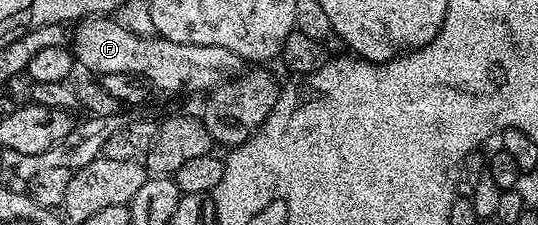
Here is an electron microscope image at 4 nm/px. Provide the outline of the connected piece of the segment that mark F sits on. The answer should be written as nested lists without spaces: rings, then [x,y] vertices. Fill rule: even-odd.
[[[89,16],[75,23],[76,31],[72,34],[70,49],[76,56],[77,63],[81,67],[85,66],[85,71],[96,76],[113,74],[114,72],[126,72],[127,74],[140,74],[147,78],[153,87],[160,90],[180,90],[183,86],[188,86],[192,94],[199,90],[211,92],[224,82],[230,82],[234,78],[245,73],[245,59],[238,56],[238,52],[230,52],[230,48],[218,48],[218,44],[178,44],[174,40],[166,40],[159,36],[143,38],[140,34],[135,34],[132,30],[127,30],[120,22],[115,22],[112,16]]]

